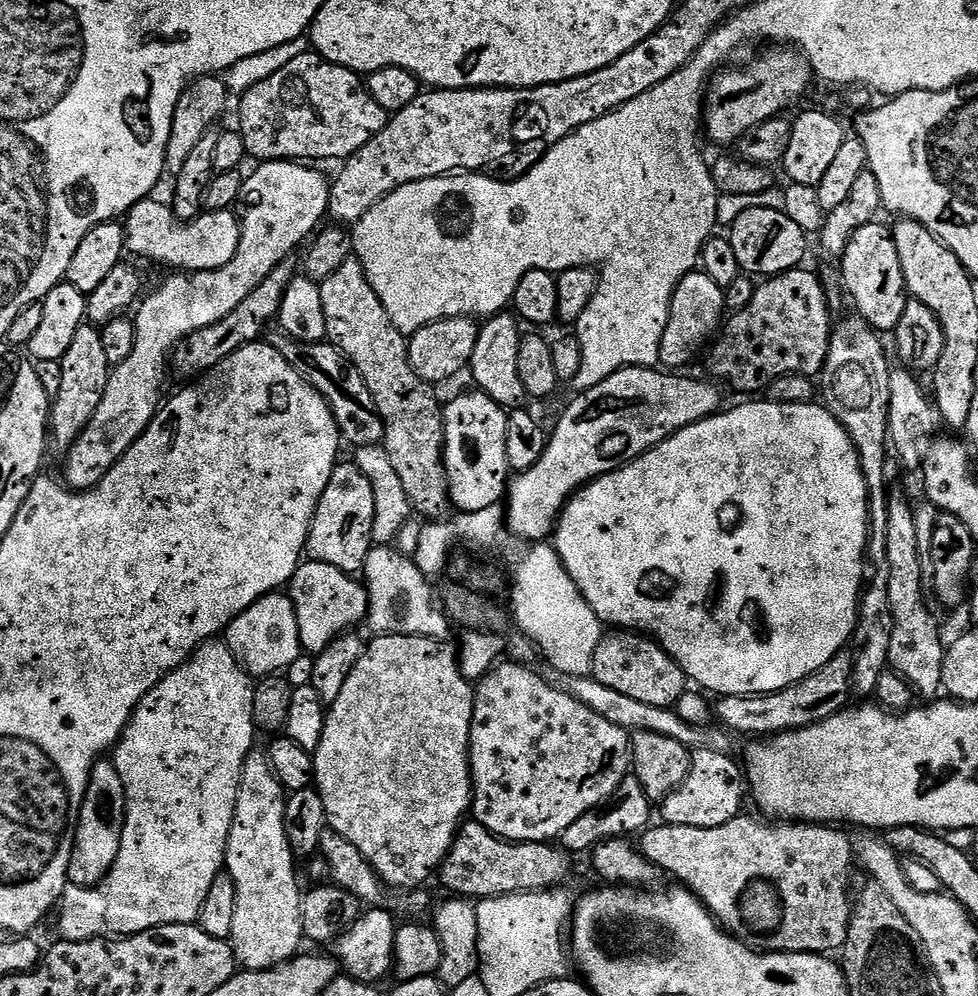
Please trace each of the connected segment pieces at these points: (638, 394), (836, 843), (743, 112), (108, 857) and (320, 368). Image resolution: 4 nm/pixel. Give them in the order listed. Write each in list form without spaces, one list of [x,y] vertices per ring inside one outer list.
[[[620,368],[610,374],[610,378],[598,382],[598,386],[585,388],[582,394],[576,394],[569,402],[568,409],[561,414],[556,429],[553,432],[551,429],[542,458],[538,458],[538,462],[534,462],[530,470],[511,477],[506,493],[506,520],[508,516],[509,530],[528,540],[527,542],[547,541],[553,535],[556,521],[560,519],[565,504],[584,485],[605,476],[607,472],[613,472],[629,460],[636,460],[642,453],[649,452],[653,446],[674,435],[679,428],[690,426],[707,416],[715,416],[721,411],[721,389],[715,383],[707,379],[691,380],[688,376],[680,375],[684,374],[673,374],[671,371],[656,368]]]
[[[741,814],[726,822],[726,826],[709,828],[661,823],[660,828],[649,827],[639,837],[638,847],[661,873],[669,872],[676,879],[673,881],[689,888],[724,931],[750,948],[762,952],[817,954],[832,954],[835,948],[836,951],[843,949],[854,903],[853,897],[848,897],[852,864],[854,868],[850,836],[839,832],[836,826],[759,819]]]
[[[772,46],[769,49],[757,60],[750,61],[744,69],[725,67],[712,77],[706,92],[702,128],[714,143],[735,145],[744,139],[746,132],[779,117],[783,108],[798,103],[807,94],[814,81],[811,64],[795,47]]]
[[[101,758],[92,768],[88,789],[82,802],[80,821],[76,827],[76,845],[68,867],[69,884],[92,888],[95,884],[102,883],[106,874],[110,874],[118,858],[118,850],[122,846],[125,814],[126,790],[122,774],[118,774],[116,765],[111,759]]]
[[[272,331],[267,333],[267,343],[271,344],[274,350],[278,350],[278,354],[282,354],[282,358],[290,362],[290,366],[294,366],[294,370],[307,384],[319,390],[334,414],[334,422],[341,437],[347,443],[349,440],[356,448],[380,444],[384,438],[384,419],[376,413],[374,398],[370,398],[370,390],[366,390],[366,382],[362,382],[362,374],[358,374],[356,367],[332,344],[302,342],[285,332]]]

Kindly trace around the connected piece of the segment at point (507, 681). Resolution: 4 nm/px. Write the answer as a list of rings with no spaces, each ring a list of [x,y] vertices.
[[[524,662],[497,663],[486,675],[481,676],[474,688],[474,714],[470,722],[470,742],[468,743],[468,769],[472,775],[472,806],[471,819],[476,820],[486,830],[504,840],[517,840],[518,842],[545,842],[555,841],[566,830],[566,826],[578,822],[582,814],[594,810],[604,800],[609,800],[618,790],[624,777],[630,772],[630,736],[625,729],[614,726],[614,722],[606,722],[590,706],[582,706],[570,694],[566,694],[555,683],[547,684],[534,669],[528,668]]]

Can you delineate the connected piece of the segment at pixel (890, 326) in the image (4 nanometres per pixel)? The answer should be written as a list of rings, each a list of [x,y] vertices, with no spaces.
[[[880,222],[862,226],[850,238],[839,264],[840,272],[844,275],[843,291],[848,296],[852,295],[859,316],[877,333],[895,333],[902,318],[902,310],[906,310],[910,297],[904,286],[902,262],[898,262],[898,250],[894,246],[891,231],[887,227],[883,228]]]

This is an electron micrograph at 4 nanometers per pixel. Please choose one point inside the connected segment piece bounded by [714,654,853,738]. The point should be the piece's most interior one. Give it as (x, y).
(820, 695)

